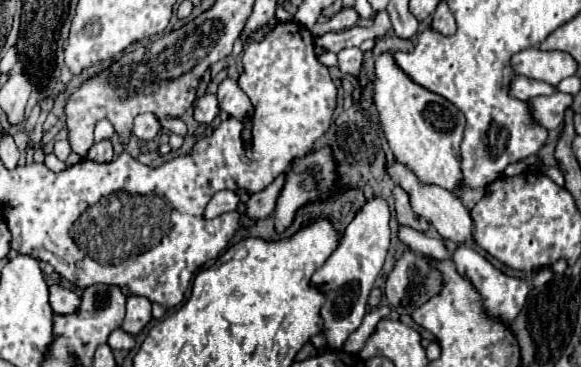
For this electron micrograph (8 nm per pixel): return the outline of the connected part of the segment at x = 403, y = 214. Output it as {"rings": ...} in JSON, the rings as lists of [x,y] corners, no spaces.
{"rings":[[[393,187],[393,199],[395,199],[395,215],[397,215],[397,221],[401,225],[407,225],[407,227],[421,231],[421,233],[427,231],[429,223],[423,217],[413,213],[413,209],[409,205],[409,197],[401,187]]]}

